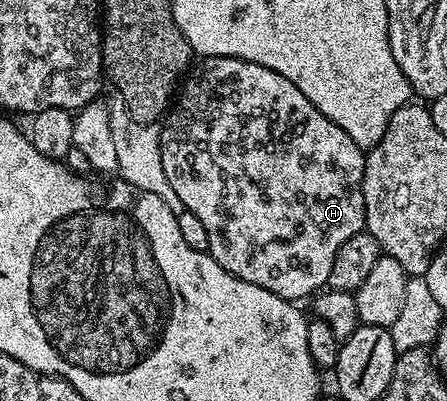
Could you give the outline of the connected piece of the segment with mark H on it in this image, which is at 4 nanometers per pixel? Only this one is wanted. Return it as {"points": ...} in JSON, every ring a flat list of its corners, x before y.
{"points":[[206,57,199,63,202,64,198,68,195,66,181,84,180,94,172,110,165,116,166,128,161,128,160,131,160,161,164,161,164,174,168,176,168,185,172,185,176,197,180,197,183,208,200,217,204,229,208,232,208,253,225,271,252,285,260,285,268,289,268,293,276,293,282,299,309,300,327,286,327,276,340,245,344,245,348,237,360,233,366,226,362,192,366,164,363,148,358,147,356,141,352,141,352,137,348,137,348,133,340,129,340,125,328,121,328,117,324,117,324,113,320,113,320,109,316,109,316,105,312,105,312,101,308,101,308,97,304,97,304,93,300,93,296,85,292,85,292,81,288,81,288,77,280,77,280,73,264,69,264,65,232,57]]}

